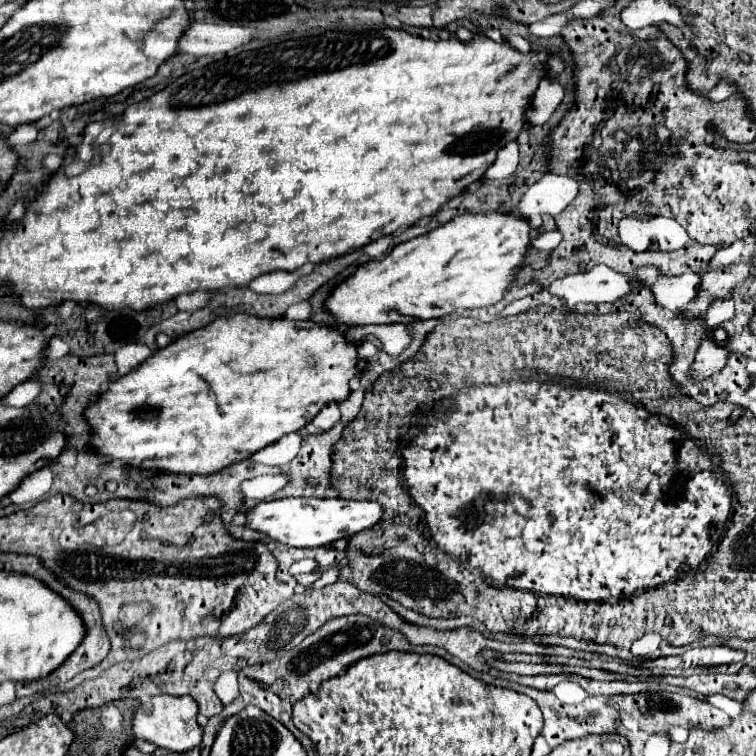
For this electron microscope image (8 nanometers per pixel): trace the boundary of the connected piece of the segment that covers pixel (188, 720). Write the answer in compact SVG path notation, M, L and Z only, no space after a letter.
M153 696L151 700L143 702L133 718L133 732L135 738L145 738L155 742L159 748L167 748L173 752L187 752L201 744L203 728L197 724L197 702L191 696Z

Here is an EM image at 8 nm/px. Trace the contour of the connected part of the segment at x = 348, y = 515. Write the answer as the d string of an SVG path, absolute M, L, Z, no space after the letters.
M279 498L259 502L253 510L245 512L245 526L269 536L271 540L295 546L315 548L331 544L339 538L353 536L381 520L381 506L371 500L345 500L345 498Z

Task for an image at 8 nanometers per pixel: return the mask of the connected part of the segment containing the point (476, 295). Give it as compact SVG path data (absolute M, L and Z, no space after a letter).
M463 214L451 218L447 224L421 234L413 240L397 244L381 260L361 264L349 278L339 282L325 298L325 310L343 328L365 324L413 324L417 320L441 318L457 310L487 308L503 298L515 280L515 268L523 264L525 252L531 246L531 226L527 220L513 218L511 214Z

